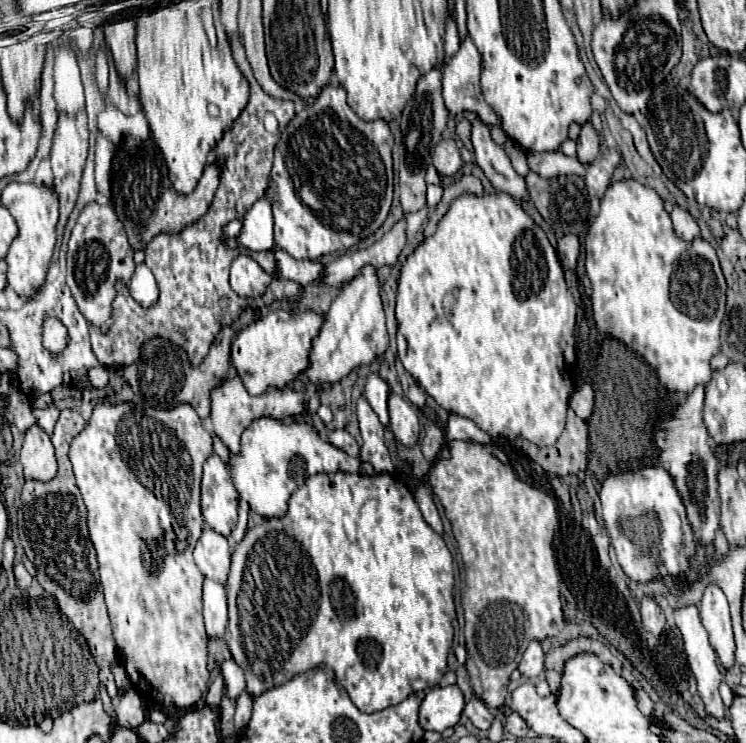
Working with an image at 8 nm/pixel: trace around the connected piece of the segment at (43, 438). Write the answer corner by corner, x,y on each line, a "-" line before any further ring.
38,424
28,428
24,446
20,452
20,460
24,464
26,480
32,478
32,480
48,482
48,480
56,478
56,474
58,474
54,446
50,442
50,436

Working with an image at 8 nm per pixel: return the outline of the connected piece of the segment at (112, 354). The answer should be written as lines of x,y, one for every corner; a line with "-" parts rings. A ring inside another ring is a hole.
238,60
240,70
244,78
250,84
250,102
234,122
232,130
224,134
224,138
218,142
218,162
224,166
220,174
220,186
216,190
216,196
208,208
208,212
194,224
186,226
178,234
158,234
152,238
152,242
146,246
146,266
152,270
160,296
154,306
144,308
140,306
128,292
126,282
118,282
118,294
112,302
112,326
108,330
98,330
98,326
90,324
90,342
92,352
96,354
98,362
102,366
128,366
138,360
140,348
144,340
150,340
154,336
168,338
182,346
188,356
190,364
198,366
202,358
208,354
216,334
222,328
224,316
228,320
234,320
246,306
264,306
272,304
276,298
288,298
296,300
300,286
296,282
288,280
274,280
266,292
258,298
258,302
252,302
250,298
240,298
228,284
228,272
230,264
240,256
239,250
226,248
226,236
224,226
232,220
240,220
250,206
264,196
266,184
270,180
272,170
272,154
274,144
280,138
280,132
272,134
264,128
264,116
270,112
278,118
278,130
280,124
288,124
288,114
284,110
284,102
270,98
256,78
252,76
250,64
246,60
-
228,298
228,306
222,306
218,300

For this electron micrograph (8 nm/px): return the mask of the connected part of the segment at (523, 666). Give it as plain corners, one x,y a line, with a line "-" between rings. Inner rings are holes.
532,640
528,644
518,670
526,678
536,678
540,672
544,672
544,652
542,652
542,646
540,646
540,640

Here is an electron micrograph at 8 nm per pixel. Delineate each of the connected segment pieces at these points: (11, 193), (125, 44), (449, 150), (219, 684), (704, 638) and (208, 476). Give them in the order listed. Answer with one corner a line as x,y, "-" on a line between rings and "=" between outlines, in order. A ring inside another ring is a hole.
10,182
2,190
2,206
10,210
18,222
18,238
10,244
6,254
8,262
8,286
18,296
32,296
44,284
54,246
56,246
56,224
58,224
58,194
54,186
36,186
32,182
=
122,20
122,22
106,24
104,36
106,36
106,44
112,52
112,58
114,58
120,78
134,74
134,68
136,68
136,46
134,46
136,22
=
452,138
440,140
438,146
434,148
432,162
434,162
440,176
456,174
462,168
462,158
460,158
460,150
458,150
456,142
=
219,674
215,680
209,686
208,693
205,698
205,703
209,706
217,707
218,704
222,701
223,688
225,686
225,681
221,674
=
688,604
688,606
680,606
680,608
674,608
674,618
676,618
676,626
682,634
682,640
684,640
684,650
686,650
686,656
688,656
688,664
690,664
690,670
694,672
696,676
696,682
698,682
698,692
704,700
704,706
706,706
706,712
714,718
720,718
726,714
724,710
724,704
720,700
720,692
718,692
718,686
720,682
724,680
724,674
718,670
716,666
716,652
714,648
710,646
710,638
706,634
706,628
702,624
702,618
700,618
700,606
698,604
=
212,454
204,462
202,516
222,536
228,536
238,520
238,492
218,454

